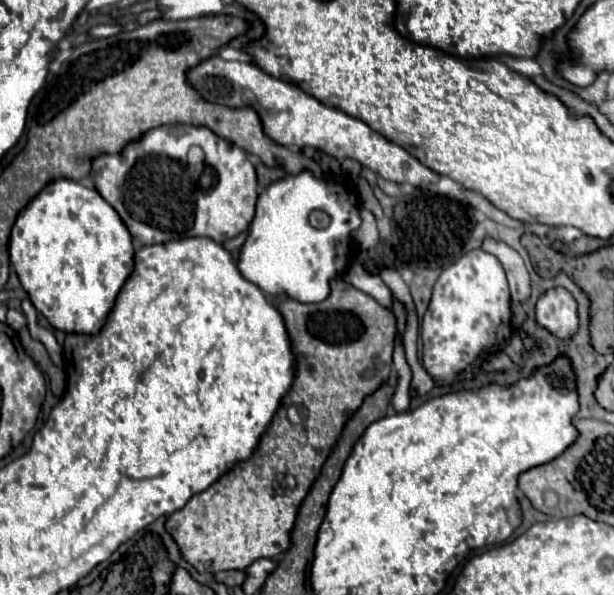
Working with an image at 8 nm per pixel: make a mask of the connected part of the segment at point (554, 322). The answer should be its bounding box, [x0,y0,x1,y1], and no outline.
[536,288,580,340]

